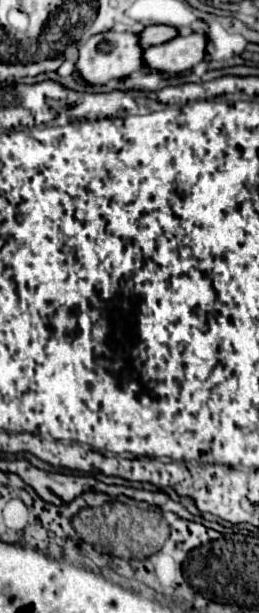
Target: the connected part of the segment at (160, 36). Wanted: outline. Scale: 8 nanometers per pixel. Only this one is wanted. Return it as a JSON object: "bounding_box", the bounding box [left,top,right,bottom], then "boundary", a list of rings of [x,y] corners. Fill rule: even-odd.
{"bounding_box":[140,26,178,48],"boundary":[[[148,26],[140,34],[140,46],[148,48],[152,44],[168,42],[168,38],[174,38],[174,36],[178,36],[178,32],[172,26]]]}

